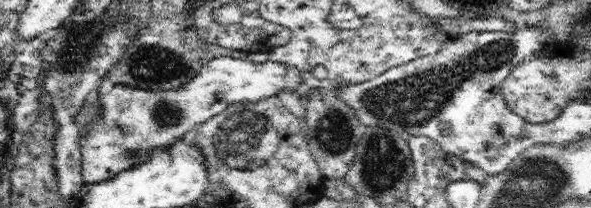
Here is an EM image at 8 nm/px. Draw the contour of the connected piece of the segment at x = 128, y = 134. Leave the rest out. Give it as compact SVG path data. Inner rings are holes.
M221 56L205 63L200 71L184 86L177 90L143 90L131 86L116 84L113 89L100 97L101 114L95 119L94 127L79 139L81 145L81 175L86 184L93 184L114 178L118 173L130 170L138 164L147 163L151 152L156 149L171 147L178 139L182 139L188 131L192 131L198 123L204 123L215 115L222 113L231 103L252 102L269 98L280 90L298 90L304 87L302 76L297 67L289 63L278 63L268 60L255 63L246 59Z

